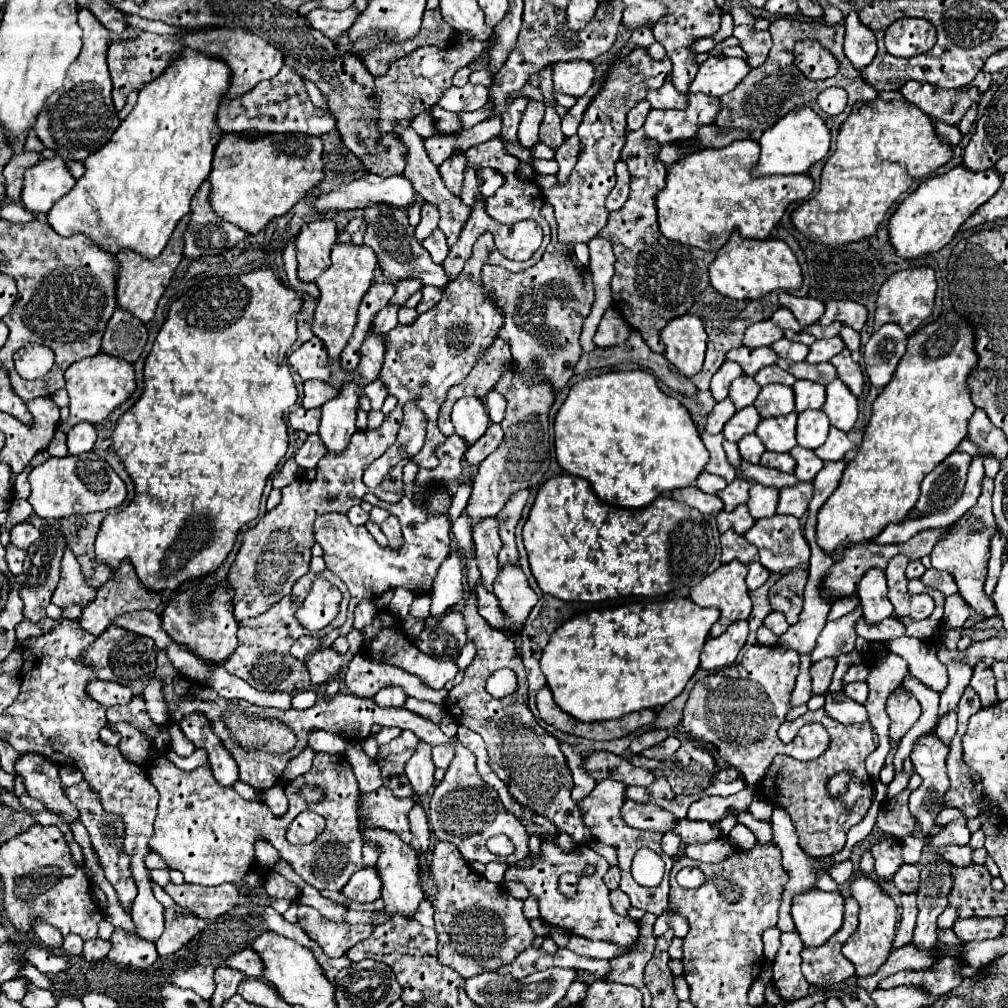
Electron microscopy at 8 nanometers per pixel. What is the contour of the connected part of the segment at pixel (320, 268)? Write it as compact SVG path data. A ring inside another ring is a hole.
M322 218L304 224L296 238L298 280L314 282L330 266L330 248L336 242L336 222Z

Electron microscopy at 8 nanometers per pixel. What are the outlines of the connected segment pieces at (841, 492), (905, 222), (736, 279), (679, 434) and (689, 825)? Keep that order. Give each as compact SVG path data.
M954 310L922 326L908 338L906 354L896 368L894 380L872 404L872 416L864 428L862 444L856 456L846 464L840 488L834 490L818 512L818 546L824 548L824 552L832 554L840 542L858 544L874 540L886 524L902 522L906 518L918 500L918 488L926 472L934 470L946 456L950 456L966 436L966 424L976 410L970 400L966 380L976 366L978 356L974 356L974 328L970 328L970 324L966 324L966 320L962 320Z
M964 166L952 168L944 176L930 178L918 186L894 212L888 222L888 236L894 252L904 260L942 250L958 232L958 228L1000 188L1002 178L992 168L986 172L968 172Z
M738 230L716 252L716 260L710 264L710 284L722 296L734 300L758 300L772 290L798 290L802 288L802 272L796 254L784 240L748 240Z
M616 370L576 382L570 386L554 428L556 458L563 472L588 480L600 500L620 508L644 508L666 490L692 486L708 462L708 450L704 448L686 406L676 398L666 396L656 386L656 378L644 370Z
M680 820L674 828L676 834L680 834L684 844L706 844L712 840L722 838L720 826L710 822L692 822L692 820Z

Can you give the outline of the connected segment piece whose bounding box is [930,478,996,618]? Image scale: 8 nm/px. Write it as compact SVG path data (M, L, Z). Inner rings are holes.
M984 478L982 484L982 494L978 498L978 502L970 508L970 512L966 512L962 516L962 520L958 520L954 526L954 532L950 532L948 538L940 540L932 554L932 566L936 570L948 572L954 582L958 584L958 594L968 602L968 606L972 606L976 610L976 614L980 618L992 618L996 616L996 608L990 596L986 596L984 592L984 582L986 582L986 564L988 564L988 556L990 556L990 540L996 532L996 522L994 522L994 514L992 514L992 490L994 490L994 482L990 478ZM964 518L972 518L976 522L964 522Z

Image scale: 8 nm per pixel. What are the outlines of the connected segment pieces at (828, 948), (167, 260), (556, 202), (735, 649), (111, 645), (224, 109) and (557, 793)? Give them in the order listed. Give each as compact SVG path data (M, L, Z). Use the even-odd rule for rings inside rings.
M848 898L842 928L820 948L802 950L802 960L804 960L802 974L810 984L824 988L824 986L840 984L846 978L854 976L854 964L850 964L850 960L842 956L840 948L856 928L858 928L858 902L854 898Z
M190 214L184 220L178 222L176 230L174 230L174 234L170 238L170 244L166 244L166 248L162 250L162 256L158 256L158 260L146 260L144 256L138 256L138 252L118 252L116 254L118 264L120 264L120 276L118 276L118 288L116 288L118 306L122 310L132 312L144 324L154 318L156 304L162 298L164 290L168 288L168 284L170 284L170 280L174 276L174 270L178 268L178 264L182 260L182 248L184 248L184 238L182 236L186 232L188 220L190 220Z
M644 48L634 50L622 60L614 60L608 68L608 78L600 90L600 94L590 102L584 120L578 128L580 136L580 154L578 164L570 172L566 184L554 184L544 192L546 202L554 208L554 216L558 222L558 240L562 244L590 242L598 232L606 226L608 210L604 200L614 188L616 172L614 166L620 160L620 152L626 144L626 114L632 106L646 98L646 92L652 88L660 88L672 78L672 64L668 58L656 62L648 58Z
M738 620L738 622L730 624L722 636L708 638L704 644L704 650L702 650L700 668L720 670L720 668L730 666L736 660L742 646L746 644L746 636L748 636L748 622Z
M110 626L106 632L102 632L90 650L82 654L82 662L94 668L96 676L100 680L112 680L118 684L126 684L134 694L142 694L146 688L152 672L156 670L156 652L154 652L154 642L146 636L138 636L130 630L124 630L120 626Z
M284 64L278 76L260 82L248 94L236 100L222 100L218 110L218 126L224 132L242 132L248 128L256 128L260 132L300 132L300 134L322 136L336 128L336 118L332 116L332 112L324 114L320 108L316 108L310 102L298 72L294 72L292 66Z
M476 556L470 558L470 564L466 568L466 578L468 578L470 596L466 600L462 614L466 618L468 640L476 646L476 656L468 666L468 670L464 672L462 684L450 690L444 708L450 712L454 720L458 720L458 724L470 728L472 732L478 732L484 738L486 750L488 750L488 764L492 772L506 784L514 800L518 800L522 806L532 808L536 814L550 818L556 824L556 828L560 832L570 834L576 844L586 844L592 840L592 836L586 824L582 824L582 812L578 812L576 802L570 798L572 772L566 764L566 758L562 756L560 742L552 734L548 734L542 726L538 726L538 722L534 720L532 712L526 706L528 682L526 682L526 672L524 672L520 654L514 646L514 640L508 638L502 630L488 628L486 620L482 620L482 616L476 610L478 598L474 592L474 584L480 580ZM498 668L510 668L518 676L518 690L500 700L492 698L486 692L486 680ZM456 692L458 692L458 698L456 698ZM452 702L458 702L458 704L452 704ZM536 804L548 804L548 806L536 808Z

